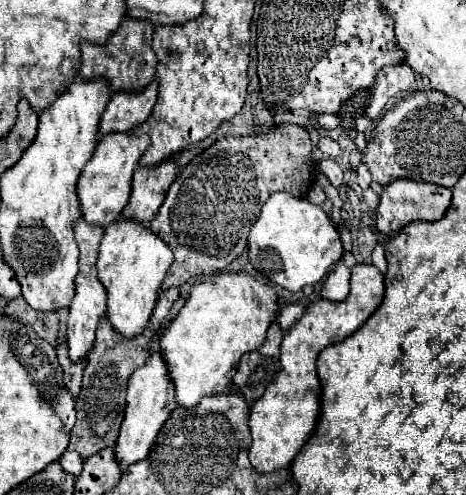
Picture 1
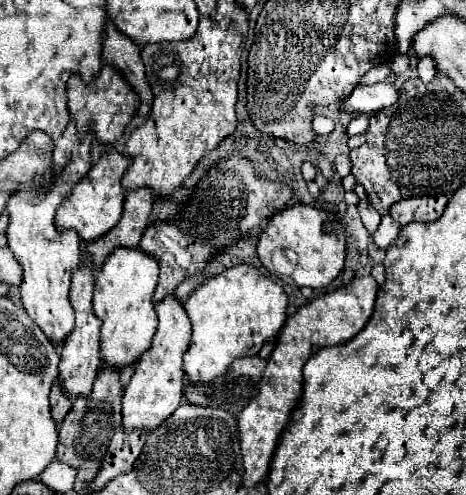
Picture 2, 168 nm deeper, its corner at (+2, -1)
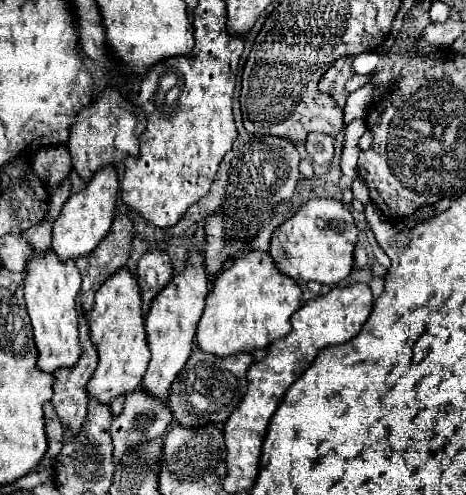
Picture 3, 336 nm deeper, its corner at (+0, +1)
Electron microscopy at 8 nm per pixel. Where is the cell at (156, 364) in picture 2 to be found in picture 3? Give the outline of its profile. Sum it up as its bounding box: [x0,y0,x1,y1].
[141,250,209,402]

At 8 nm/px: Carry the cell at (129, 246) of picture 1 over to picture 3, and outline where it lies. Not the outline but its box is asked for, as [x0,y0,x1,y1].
[87,268,151,404]

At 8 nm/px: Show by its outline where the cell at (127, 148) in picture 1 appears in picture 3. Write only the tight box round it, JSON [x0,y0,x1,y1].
[51,166,119,262]

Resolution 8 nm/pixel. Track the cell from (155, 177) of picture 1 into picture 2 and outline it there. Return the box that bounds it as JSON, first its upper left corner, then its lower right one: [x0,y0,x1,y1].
[87,188,155,270]

